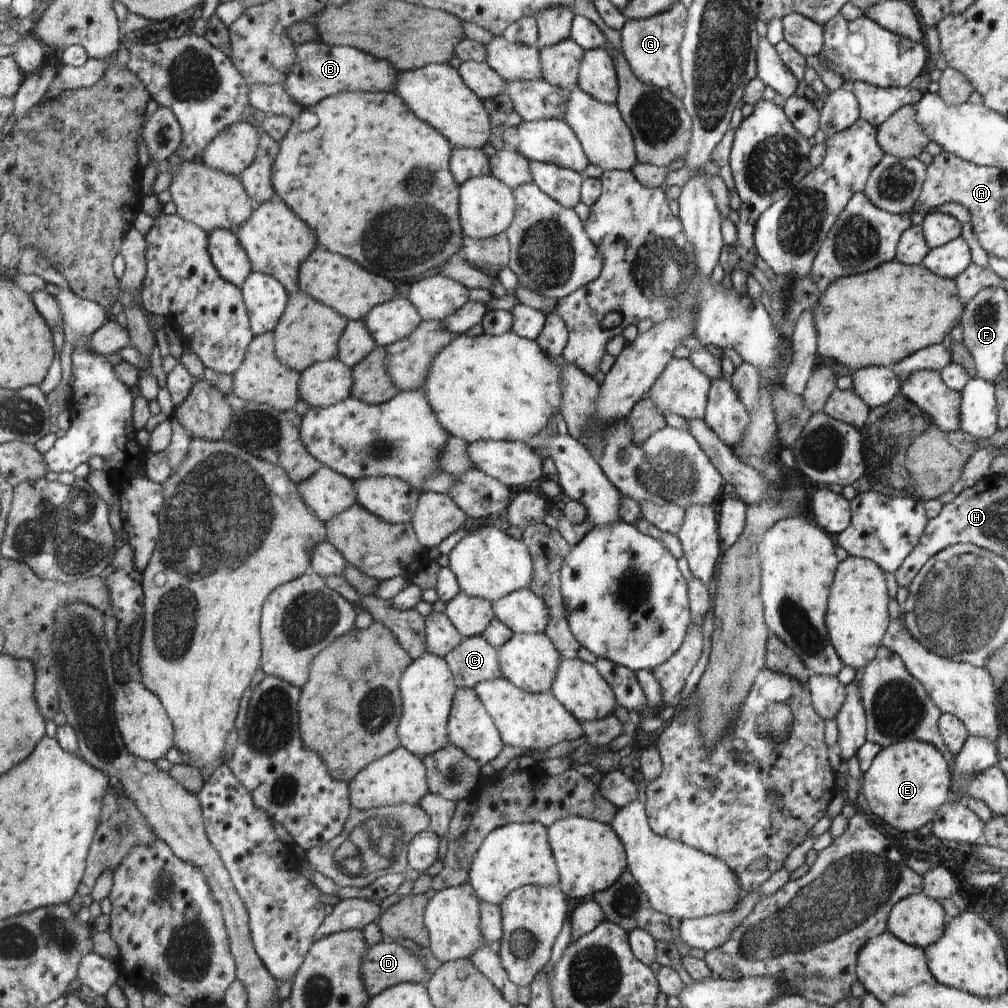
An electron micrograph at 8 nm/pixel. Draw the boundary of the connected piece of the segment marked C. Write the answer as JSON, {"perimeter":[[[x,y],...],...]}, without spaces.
{"perimeter":[[[466,637],[443,658],[454,674],[457,688],[474,689],[478,683],[501,676],[497,650],[480,637]]]}

